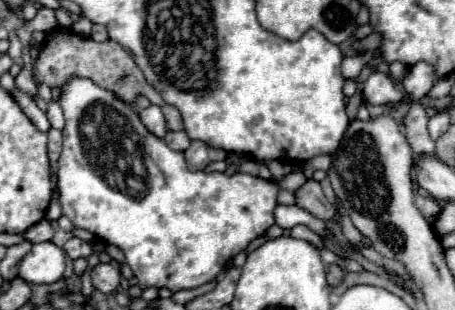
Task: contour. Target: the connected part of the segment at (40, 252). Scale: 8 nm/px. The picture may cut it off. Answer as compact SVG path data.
M40 242L22 258L20 278L32 284L54 284L62 278L64 266L64 250L52 242Z

